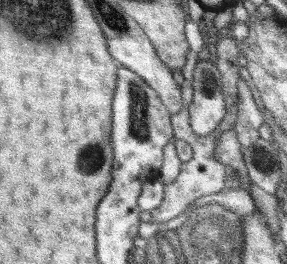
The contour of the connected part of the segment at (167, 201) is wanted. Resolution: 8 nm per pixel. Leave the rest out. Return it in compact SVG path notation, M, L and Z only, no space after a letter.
M187 113L171 114L171 122L175 130L175 139L186 141L192 147L193 155L187 163L181 164L179 175L171 183L164 184L162 202L150 211L153 221L163 224L187 211L199 197L211 195L225 189L224 181L228 171L226 166L214 158L217 134L198 136L191 129L190 117Z

